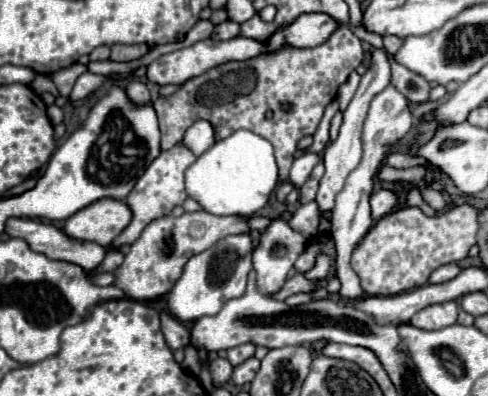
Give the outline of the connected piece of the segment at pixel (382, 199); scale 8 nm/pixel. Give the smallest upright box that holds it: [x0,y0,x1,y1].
[370,190,398,220]

